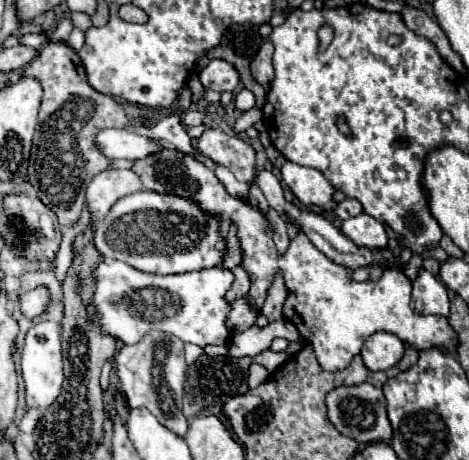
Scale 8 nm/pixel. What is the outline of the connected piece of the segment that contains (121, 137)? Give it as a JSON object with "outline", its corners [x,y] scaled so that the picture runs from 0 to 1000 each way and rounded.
{"outline":[[[215,280],[203,293],[203,311],[232,346],[296,346],[313,341],[313,333],[330,333],[330,324],[352,324],[343,311],[267,280]]]}

